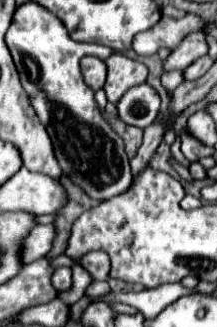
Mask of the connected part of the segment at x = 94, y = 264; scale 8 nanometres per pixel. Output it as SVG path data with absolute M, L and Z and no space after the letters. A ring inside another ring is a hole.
M89 251L79 259L71 259L63 253L63 255L55 257L53 261L55 261L55 267L59 267L59 265L69 265L69 267L81 265L93 277L93 281L109 281L109 257L103 251Z

